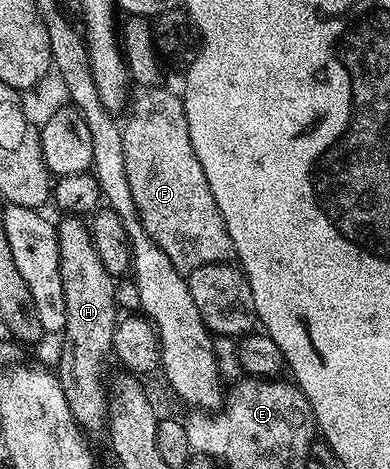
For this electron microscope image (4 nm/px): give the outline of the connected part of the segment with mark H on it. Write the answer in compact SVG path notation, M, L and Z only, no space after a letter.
M67 215L62 218L63 222L58 222L57 232L59 234L59 266L61 267L61 287L63 288L63 294L65 295L65 327L61 334L61 340L63 340L63 346L59 349L59 369L57 368L57 376L59 379L59 386L61 391L65 391L65 403L69 407L71 412L71 419L75 422L76 426L80 430L86 431L86 429L103 429L105 422L109 416L109 389L108 386L103 386L103 360L109 357L111 353L111 344L113 343L113 331L117 324L117 302L115 299L115 287L116 282L109 275L109 271L105 271L105 267L101 267L101 259L97 259L97 251L95 250L95 244L91 238L90 230L86 224L83 225L78 216Z

